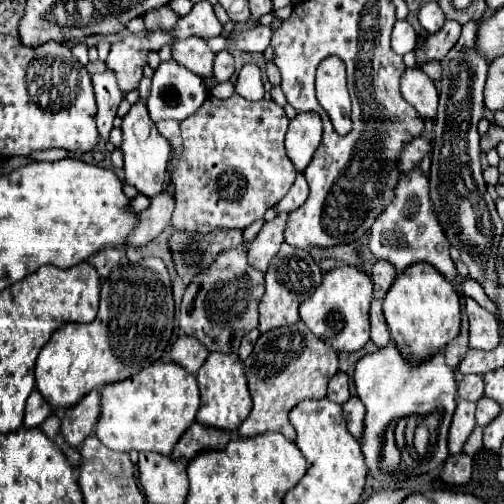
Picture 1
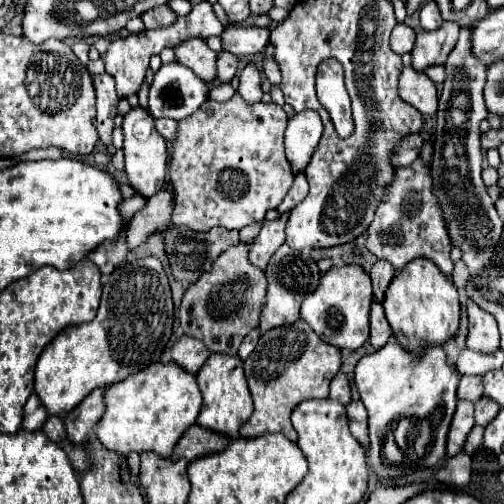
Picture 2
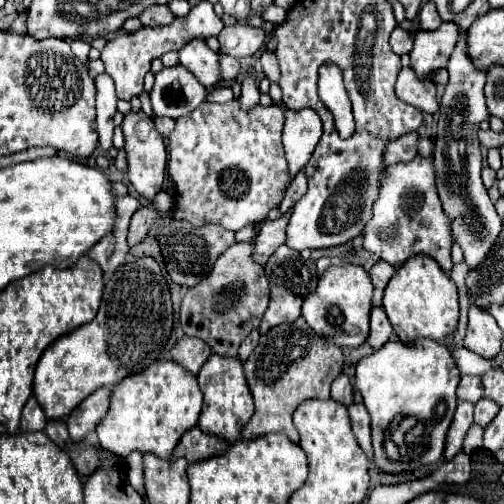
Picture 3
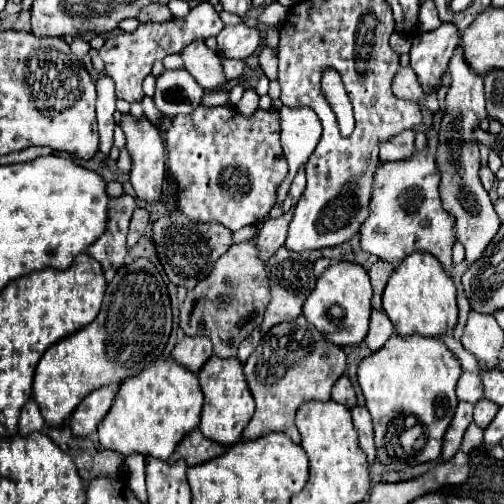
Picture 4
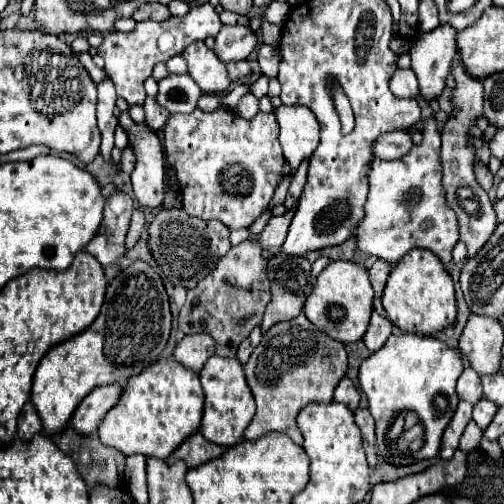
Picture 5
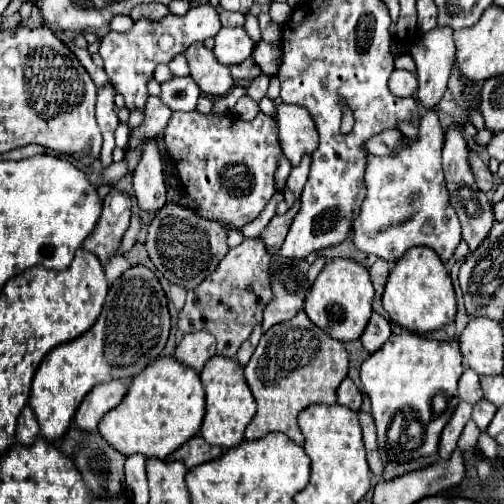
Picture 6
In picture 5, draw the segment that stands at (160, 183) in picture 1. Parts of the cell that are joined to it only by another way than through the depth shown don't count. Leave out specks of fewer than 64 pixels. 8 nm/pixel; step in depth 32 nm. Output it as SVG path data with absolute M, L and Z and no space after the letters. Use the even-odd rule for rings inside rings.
M120 114L120 126L128 134L128 146L136 156L132 186L142 206L160 206L164 200L164 148L158 134L146 122L136 124L130 114Z

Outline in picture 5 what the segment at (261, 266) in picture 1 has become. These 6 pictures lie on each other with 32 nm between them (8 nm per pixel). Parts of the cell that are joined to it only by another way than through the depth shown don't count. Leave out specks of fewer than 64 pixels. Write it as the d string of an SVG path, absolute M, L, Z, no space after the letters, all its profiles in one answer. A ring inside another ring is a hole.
M296 205L282 214L282 216L270 218L268 224L264 226L264 230L258 234L258 240L260 240L260 246L262 246L264 258L274 256L282 248L282 244L286 240L286 232L288 232L295 211Z

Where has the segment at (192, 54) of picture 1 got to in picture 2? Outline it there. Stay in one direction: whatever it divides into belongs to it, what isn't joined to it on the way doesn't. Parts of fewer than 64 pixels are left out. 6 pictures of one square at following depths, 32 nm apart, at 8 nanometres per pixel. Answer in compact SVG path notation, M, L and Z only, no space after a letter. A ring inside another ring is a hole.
M190 38L174 46L176 62L190 68L204 82L212 82L216 78L216 52L212 52L206 40Z

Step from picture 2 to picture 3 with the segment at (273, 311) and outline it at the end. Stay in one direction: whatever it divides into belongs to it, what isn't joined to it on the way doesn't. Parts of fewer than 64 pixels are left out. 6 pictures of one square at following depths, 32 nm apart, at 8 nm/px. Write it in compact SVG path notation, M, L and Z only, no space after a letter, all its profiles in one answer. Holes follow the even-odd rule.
M286 244L280 246L274 256L268 260L266 264L266 278L270 282L270 302L268 308L262 316L262 324L260 324L260 332L268 332L274 326L280 324L292 324L298 316L300 316L300 306L304 302L304 298L308 294L312 294L316 290L318 284L318 270L316 270L316 262L292 248L288 248Z

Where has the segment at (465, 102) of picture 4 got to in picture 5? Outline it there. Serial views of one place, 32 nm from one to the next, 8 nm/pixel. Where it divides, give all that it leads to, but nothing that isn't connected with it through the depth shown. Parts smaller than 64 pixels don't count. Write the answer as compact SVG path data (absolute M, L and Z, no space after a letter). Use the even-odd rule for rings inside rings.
M460 54L452 60L452 76L456 80L456 86L452 88L452 112L446 118L446 124L440 132L442 146L440 146L440 164L442 164L442 188L446 196L448 208L452 208L458 216L458 230L460 230L460 242L466 244L468 256L474 258L482 246L490 240L494 234L498 220L496 212L492 208L492 202L486 194L486 190L476 180L476 148L472 146L470 128L476 126L476 120L484 116L484 92L482 92L482 80L468 74L464 68Z

